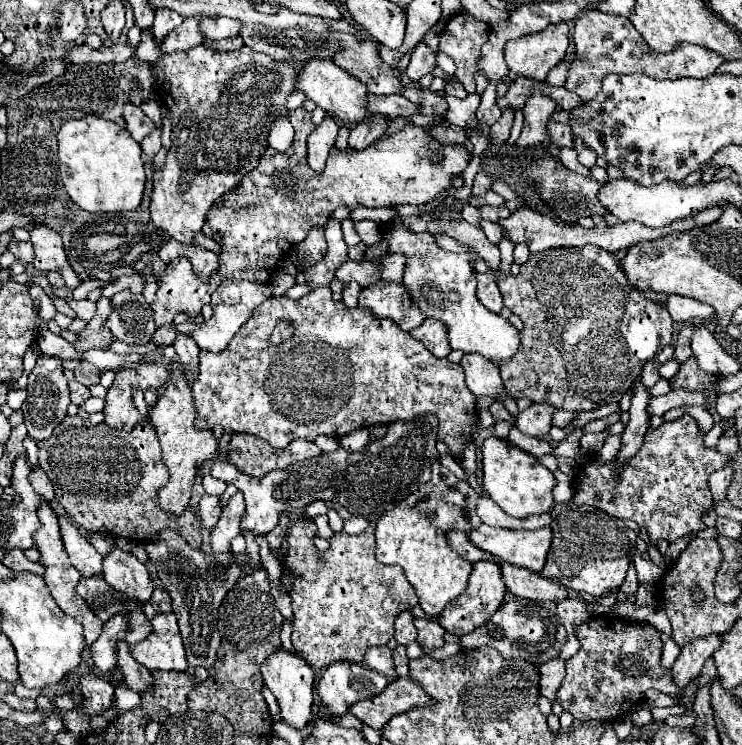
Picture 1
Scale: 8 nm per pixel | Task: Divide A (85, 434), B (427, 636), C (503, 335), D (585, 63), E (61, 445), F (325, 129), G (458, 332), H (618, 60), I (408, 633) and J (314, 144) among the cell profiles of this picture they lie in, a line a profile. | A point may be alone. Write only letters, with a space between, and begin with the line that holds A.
A E
B
C G
D H
F J
I

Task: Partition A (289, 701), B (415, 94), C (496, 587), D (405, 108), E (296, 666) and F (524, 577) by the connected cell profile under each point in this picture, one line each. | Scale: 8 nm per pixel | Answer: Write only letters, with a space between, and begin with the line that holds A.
A E
B
C
D
F

